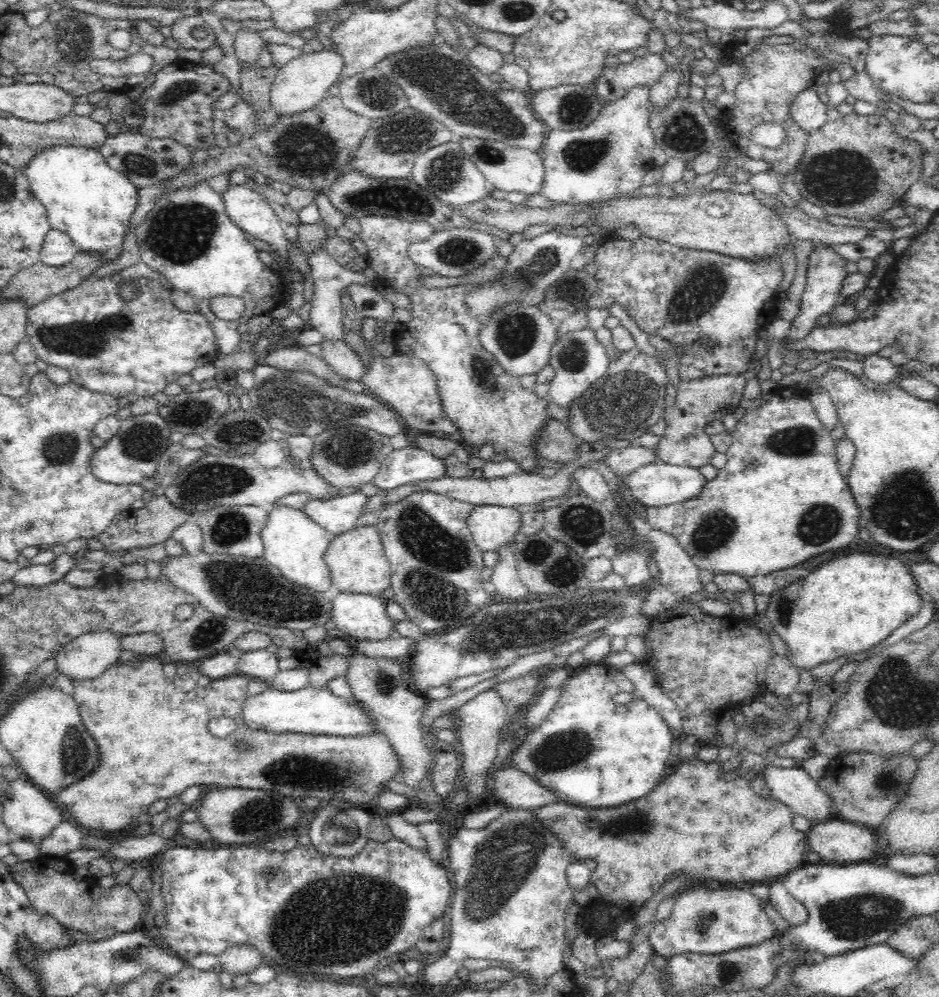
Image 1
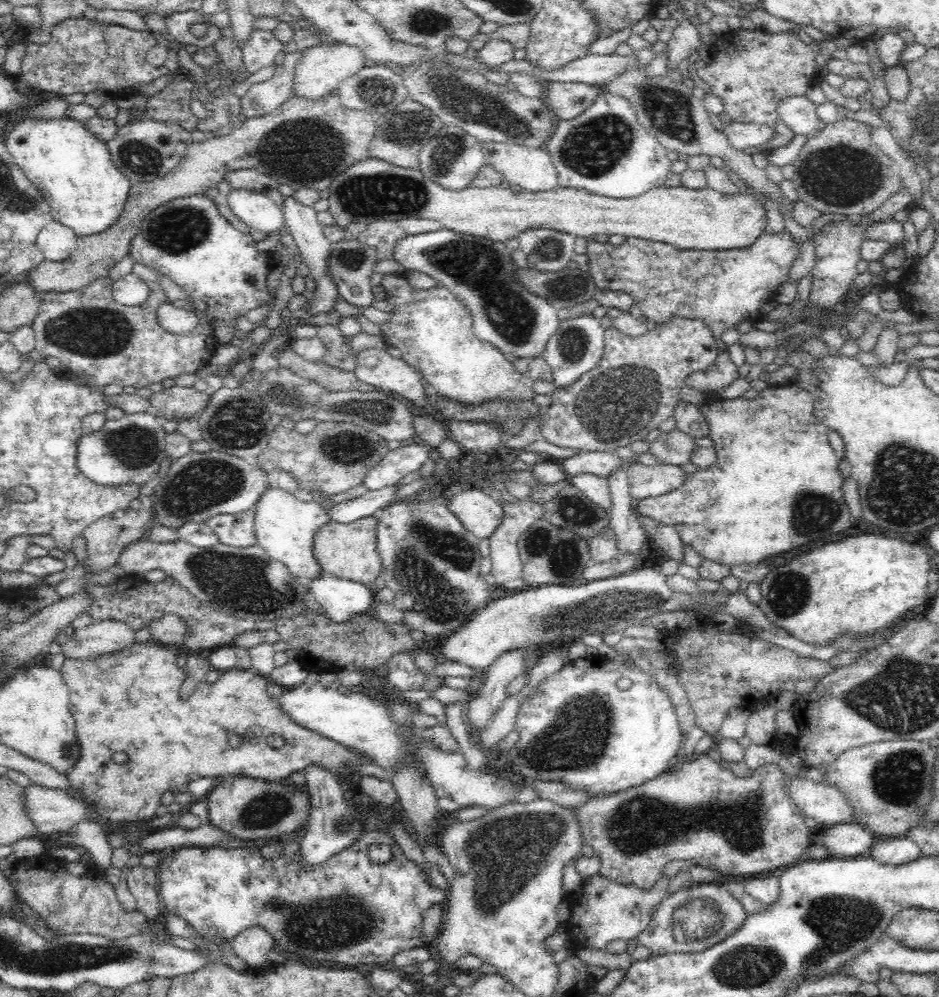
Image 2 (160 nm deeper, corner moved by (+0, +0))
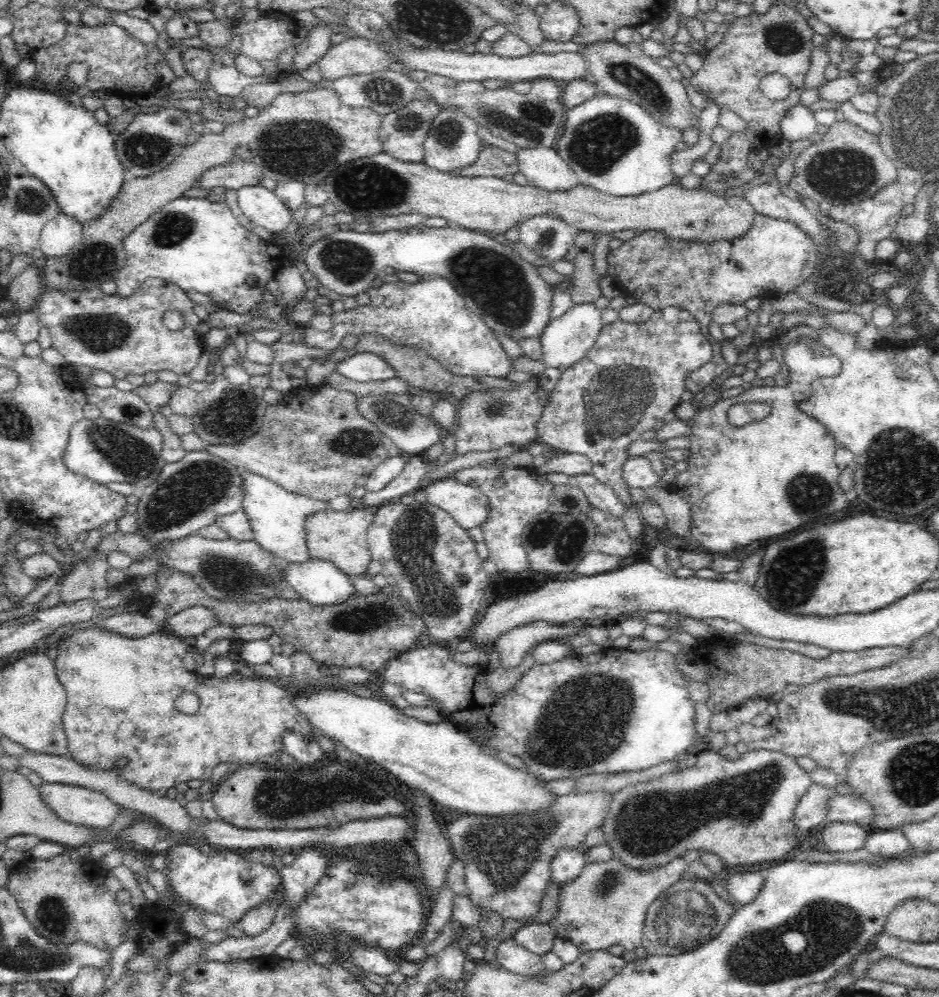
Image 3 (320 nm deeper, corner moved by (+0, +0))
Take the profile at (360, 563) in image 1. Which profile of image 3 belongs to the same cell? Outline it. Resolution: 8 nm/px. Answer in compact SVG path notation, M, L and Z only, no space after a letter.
M360 506L345 511L328 508L327 510L316 510L316 512L308 514L304 524L307 549L311 558L328 560L346 575L366 574L366 566L368 566L371 559L366 528L372 522L375 512L375 507Z

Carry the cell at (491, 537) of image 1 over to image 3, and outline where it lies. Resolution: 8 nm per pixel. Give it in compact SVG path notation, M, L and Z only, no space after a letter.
M452 475L426 482L420 490L426 502L445 510L462 528L480 526L488 516L488 499L482 492L457 482Z

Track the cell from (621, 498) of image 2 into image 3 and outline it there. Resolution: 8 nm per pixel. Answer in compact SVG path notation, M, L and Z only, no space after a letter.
M677 306L655 310L646 322L626 322L619 318L606 324L600 330L593 348L561 374L552 390L550 403L544 407L542 417L536 424L536 440L564 450L565 453L578 453L588 457L594 478L612 487L627 507L631 496L622 475L624 460L628 458L626 446L641 438L643 432L650 430L681 402L682 393L686 390L686 376L692 370L710 363L712 358L711 344L702 335L696 317Z

